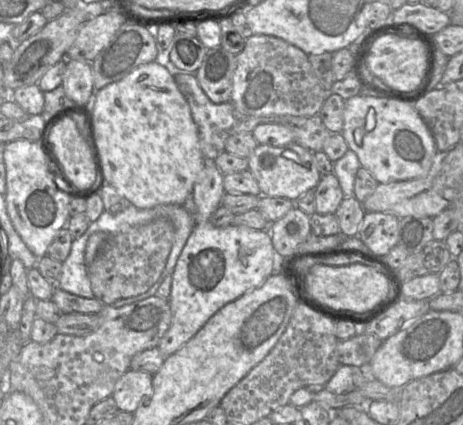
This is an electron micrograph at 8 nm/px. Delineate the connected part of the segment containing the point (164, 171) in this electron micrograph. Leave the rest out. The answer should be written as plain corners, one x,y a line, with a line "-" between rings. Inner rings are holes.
153,61
137,67
121,80
108,84
97,91
94,100
91,101
89,112
94,129
95,143
108,185
114,187
119,195
138,209
151,209
159,205
184,204
187,197
192,193
194,184
205,167
205,158
200,149
197,126
192,118
188,102
177,87
173,68
166,68
158,61

